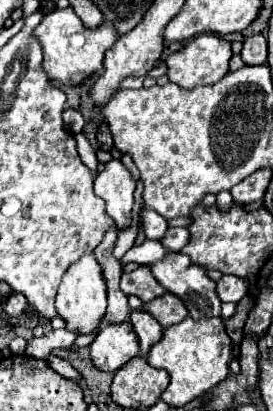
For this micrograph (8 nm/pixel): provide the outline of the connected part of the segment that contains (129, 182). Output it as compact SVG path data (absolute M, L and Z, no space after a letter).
M111 159L95 179L95 195L107 203L107 213L113 217L119 229L127 229L131 225L135 203L133 191L135 181L119 159Z

